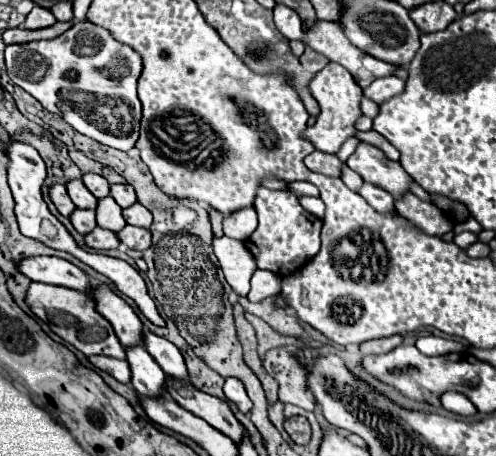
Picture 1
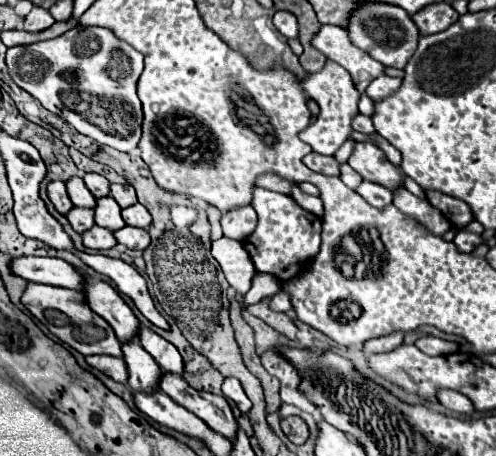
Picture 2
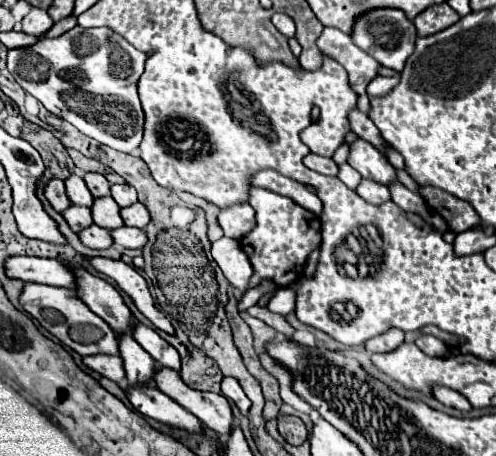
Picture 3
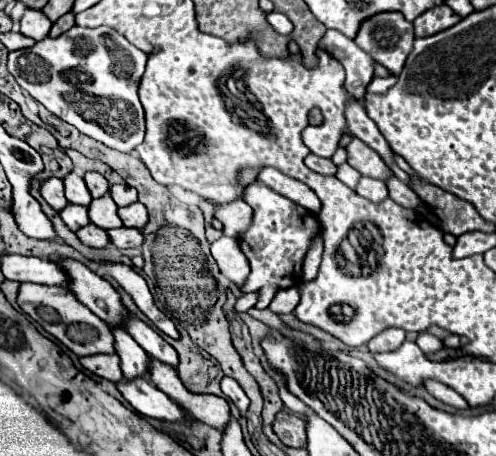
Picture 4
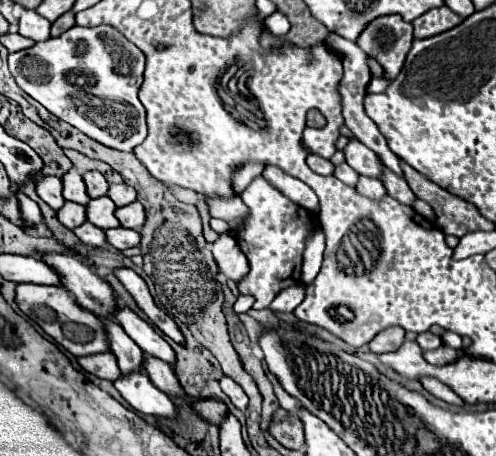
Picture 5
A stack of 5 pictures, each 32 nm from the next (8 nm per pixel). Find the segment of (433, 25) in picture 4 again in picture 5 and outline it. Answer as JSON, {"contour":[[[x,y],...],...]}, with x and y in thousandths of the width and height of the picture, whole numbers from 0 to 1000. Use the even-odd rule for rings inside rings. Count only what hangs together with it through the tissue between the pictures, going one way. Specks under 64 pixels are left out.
{"contour":[[[903,13],[871,18],[855,35],[839,39],[831,48],[831,57],[835,57],[835,83],[867,83],[867,79],[879,79],[887,70],[899,70],[899,66],[923,57],[927,48],[935,48],[935,39],[923,35],[923,31],[915,31]]]}

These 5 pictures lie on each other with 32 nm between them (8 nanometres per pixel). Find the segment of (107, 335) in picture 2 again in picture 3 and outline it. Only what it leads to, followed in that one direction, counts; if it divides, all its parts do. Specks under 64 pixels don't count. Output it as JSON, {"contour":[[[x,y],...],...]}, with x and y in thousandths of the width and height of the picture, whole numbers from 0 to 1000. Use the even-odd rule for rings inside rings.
{"contour":[[[48,623],[40,645],[40,671],[69,702],[77,702],[101,732],[109,732],[125,754],[157,772],[161,781],[177,776],[238,776],[238,746],[230,724],[190,684],[173,675],[173,667],[153,649],[141,632],[113,632],[89,623]],[[202,732],[202,737],[190,737]]]}

